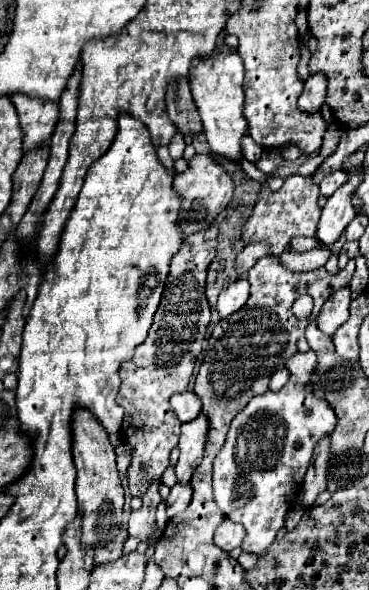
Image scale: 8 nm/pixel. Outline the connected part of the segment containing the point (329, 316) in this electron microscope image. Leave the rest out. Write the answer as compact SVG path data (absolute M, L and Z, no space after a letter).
M337 290L331 294L331 298L323 304L321 314L317 316L317 326L325 334L335 334L335 330L349 318L349 302L351 302L351 290Z

